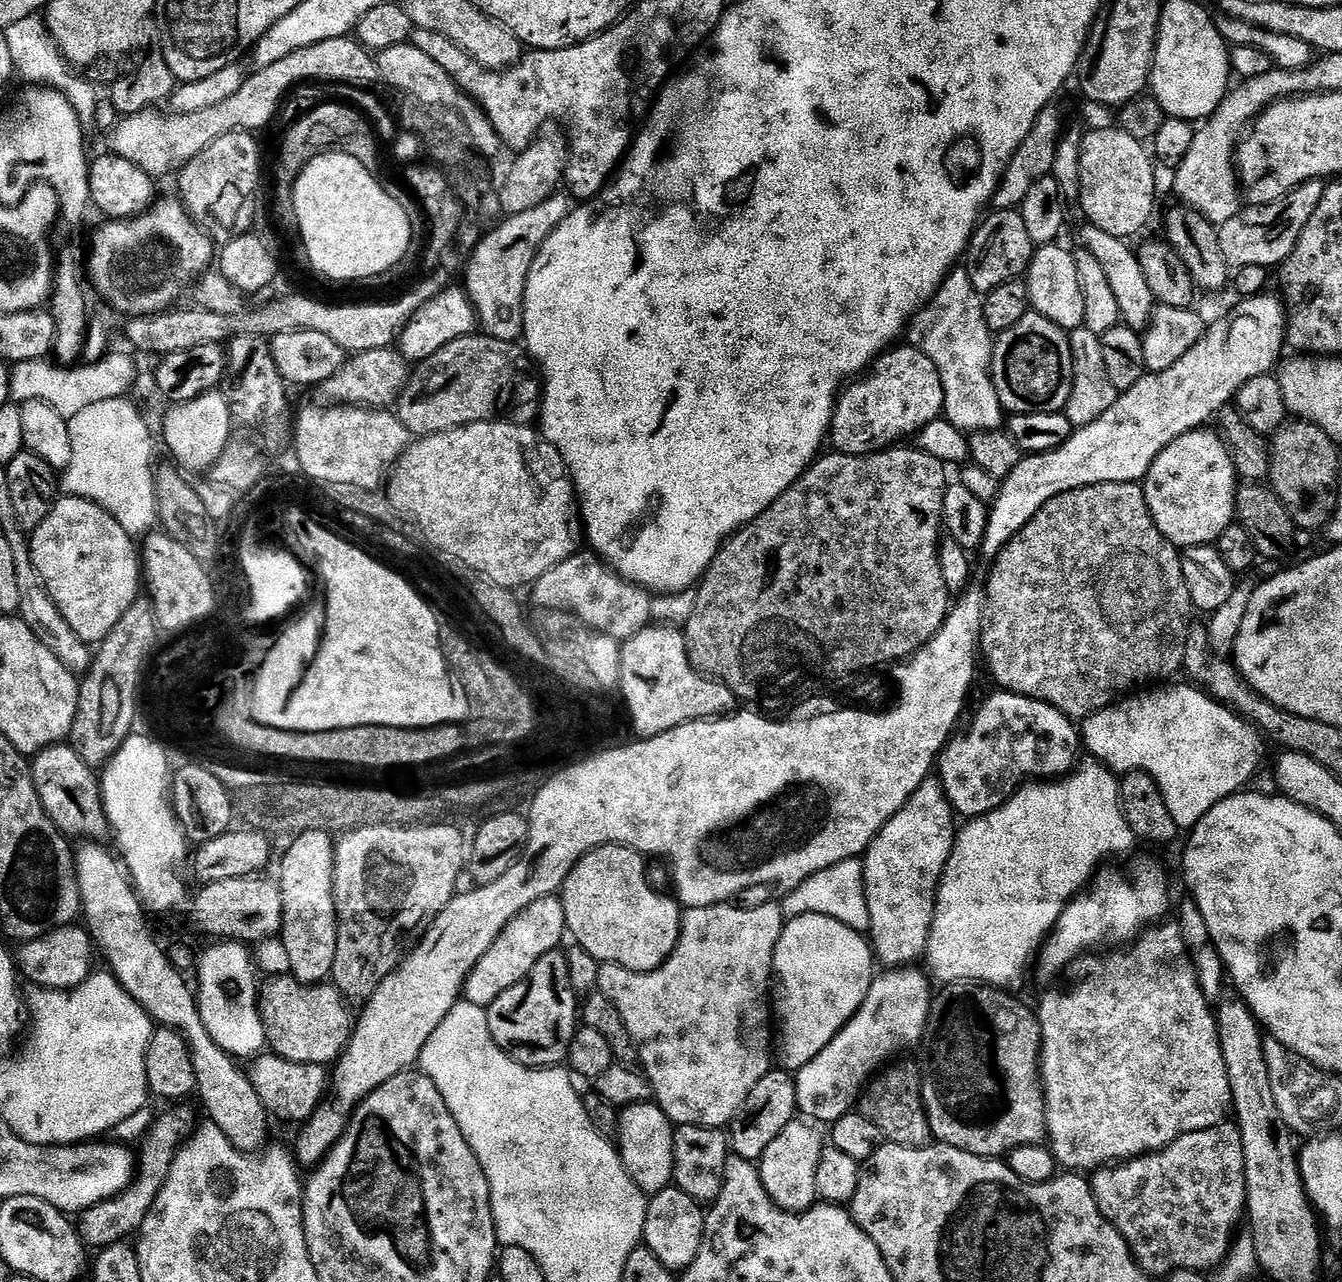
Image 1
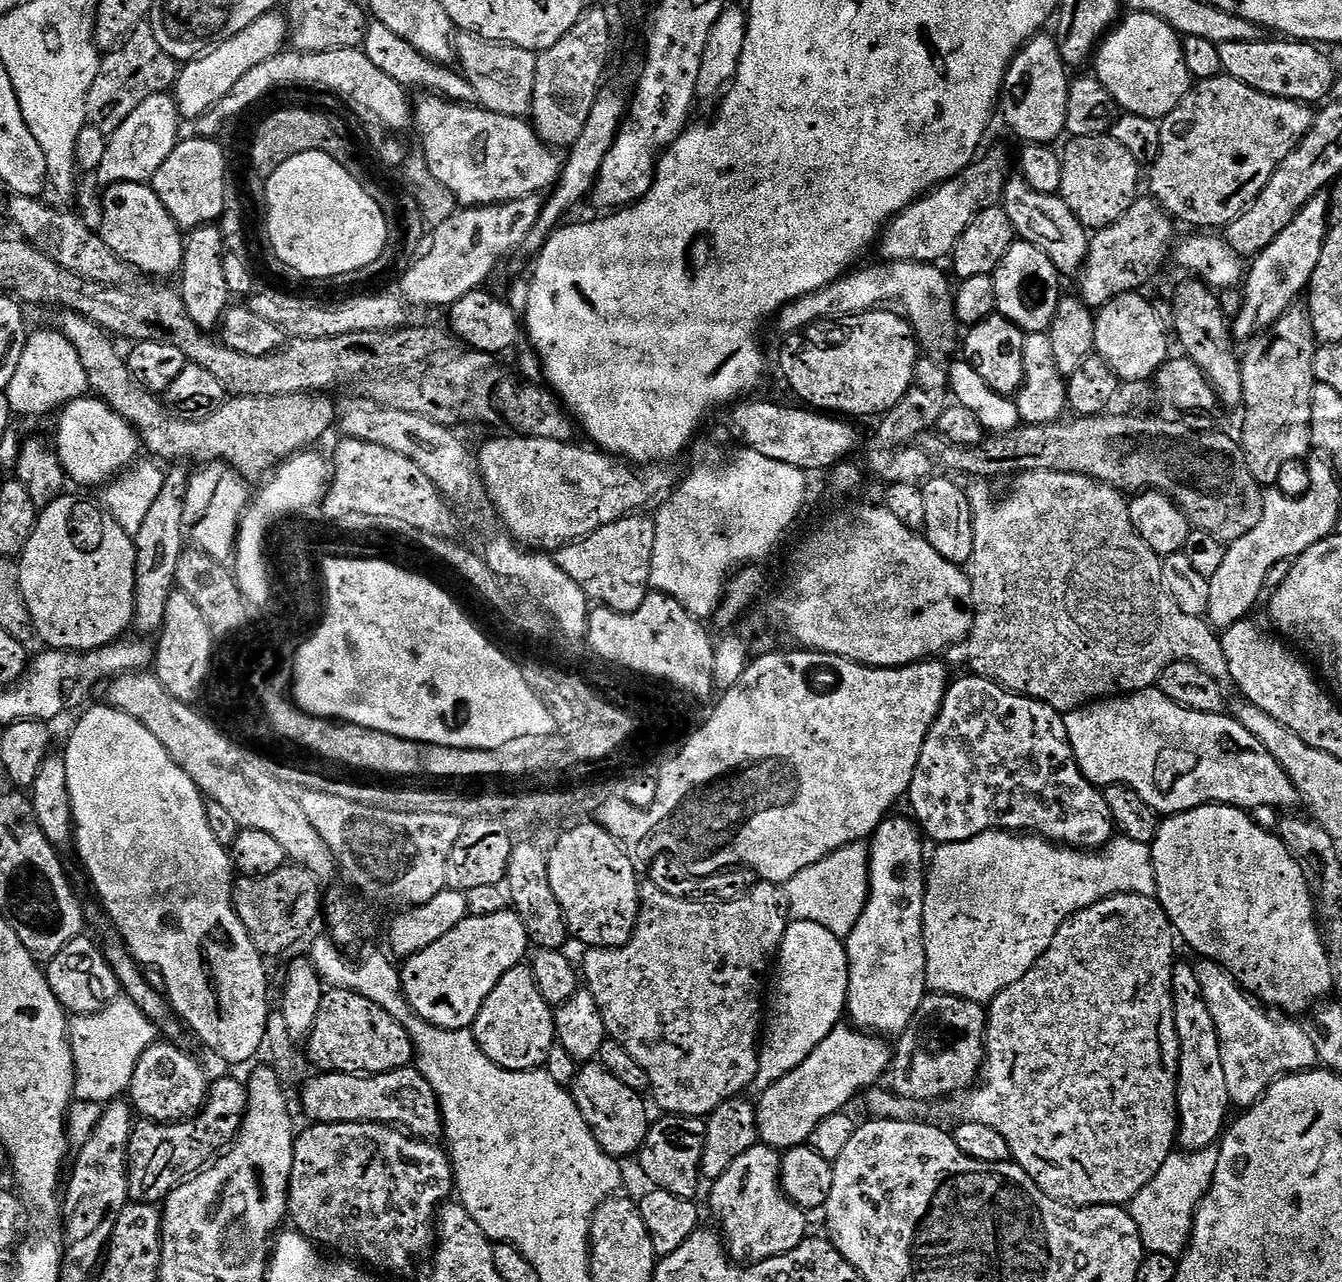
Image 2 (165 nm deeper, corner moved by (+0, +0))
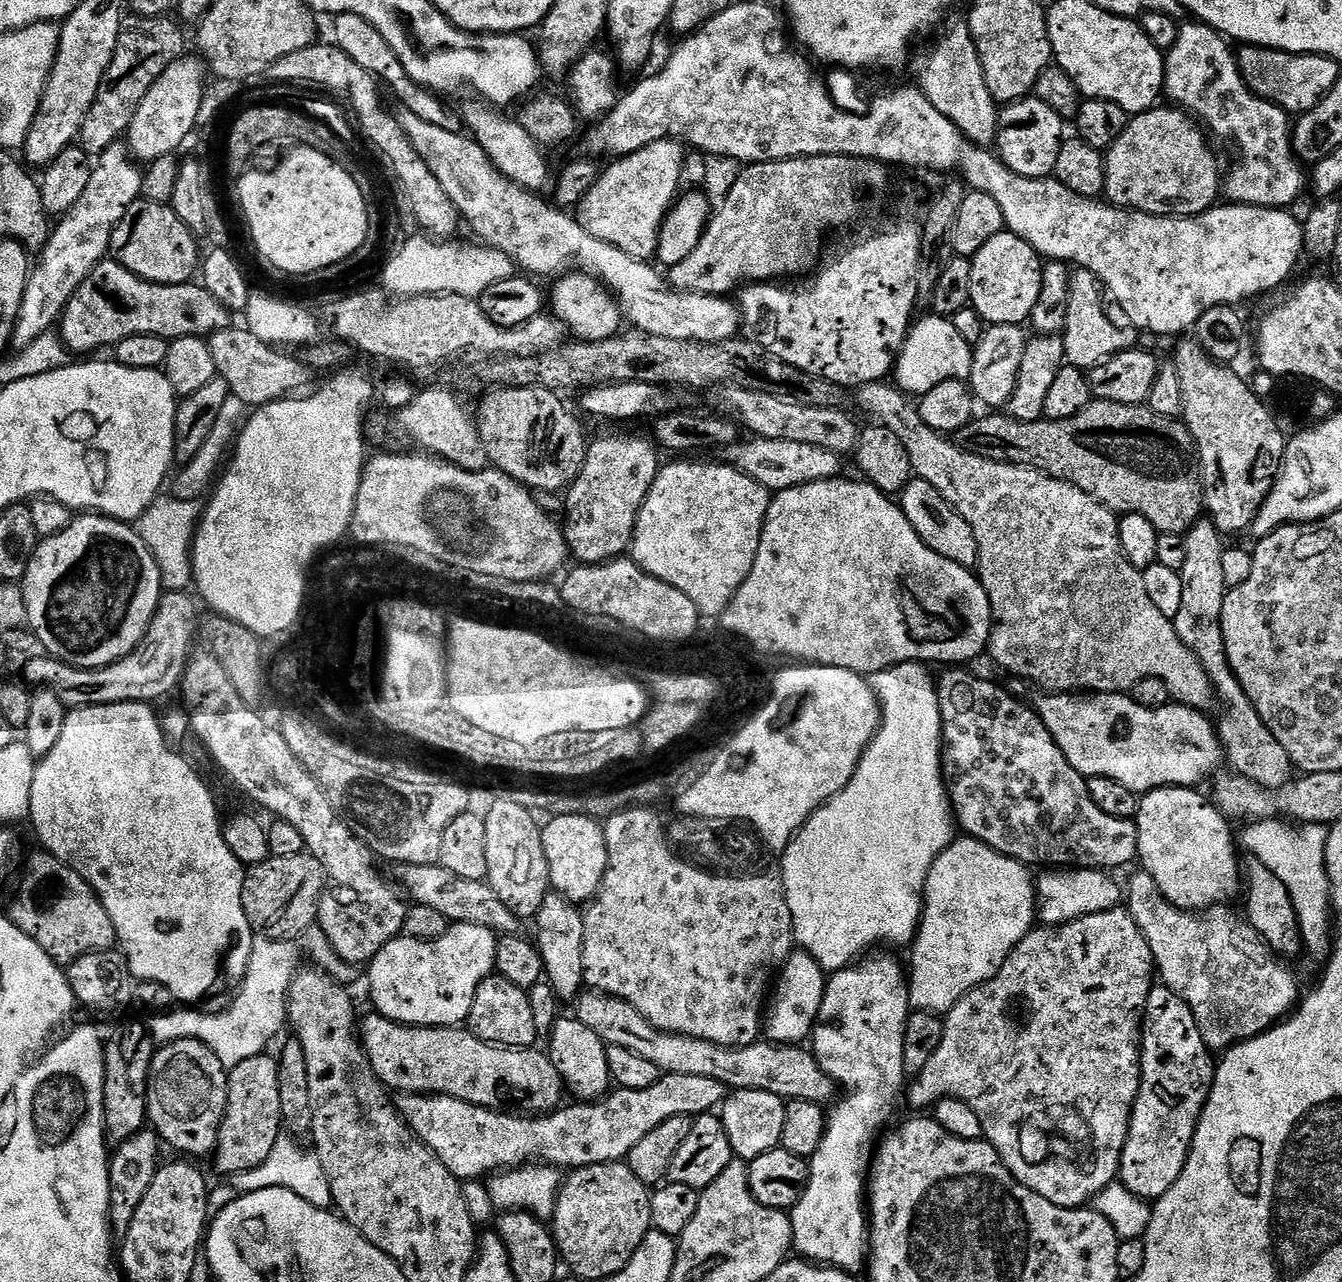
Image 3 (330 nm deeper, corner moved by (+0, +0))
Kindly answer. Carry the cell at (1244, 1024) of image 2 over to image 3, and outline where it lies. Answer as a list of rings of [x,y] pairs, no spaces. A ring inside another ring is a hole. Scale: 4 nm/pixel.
[[[1137,870],[1129,878],[1128,888],[1126,884],[1126,911],[1132,915],[1150,946],[1159,983],[1191,1007],[1202,1040],[1212,1052],[1227,1051],[1237,1043],[1264,1033],[1285,1019],[1297,1007],[1300,998],[1296,994],[1296,976],[1283,964],[1285,961],[1273,952],[1239,911],[1231,912],[1230,909],[1217,906],[1186,912],[1176,908],[1164,897],[1162,890],[1158,890],[1154,878],[1143,870]]]

